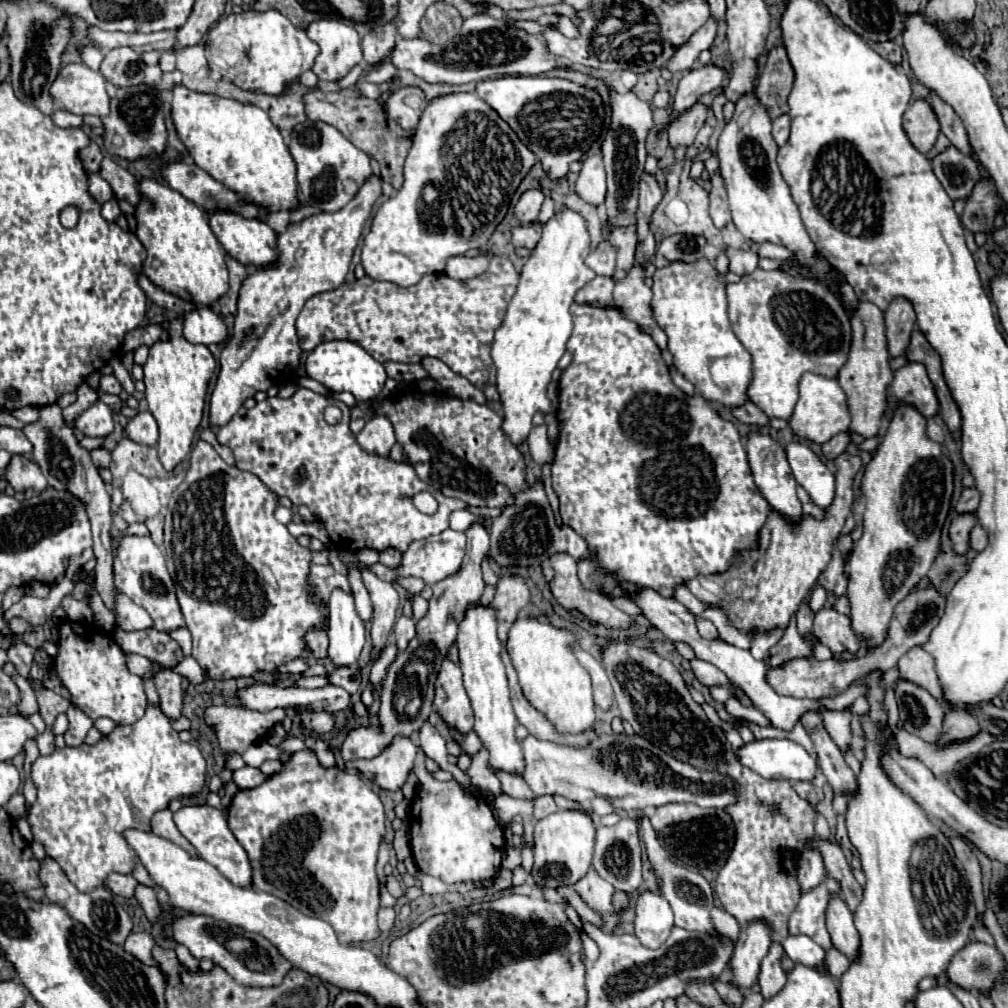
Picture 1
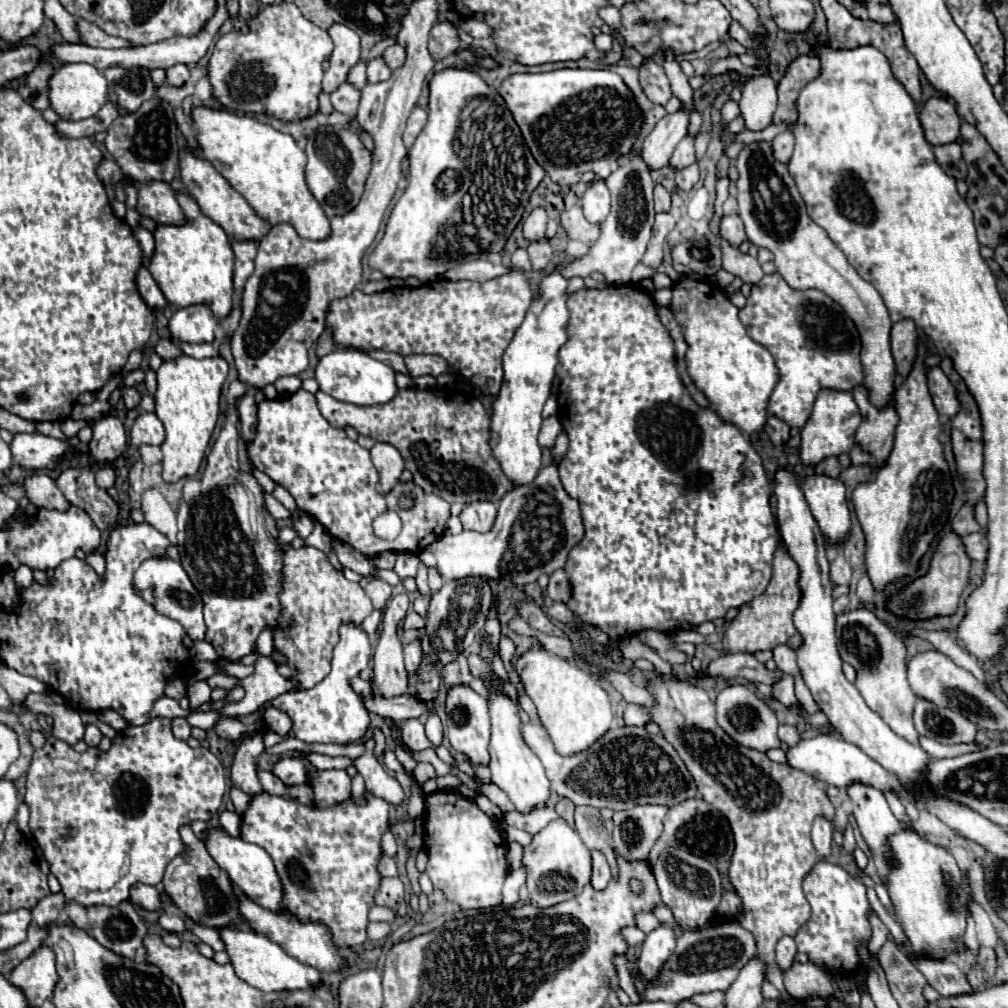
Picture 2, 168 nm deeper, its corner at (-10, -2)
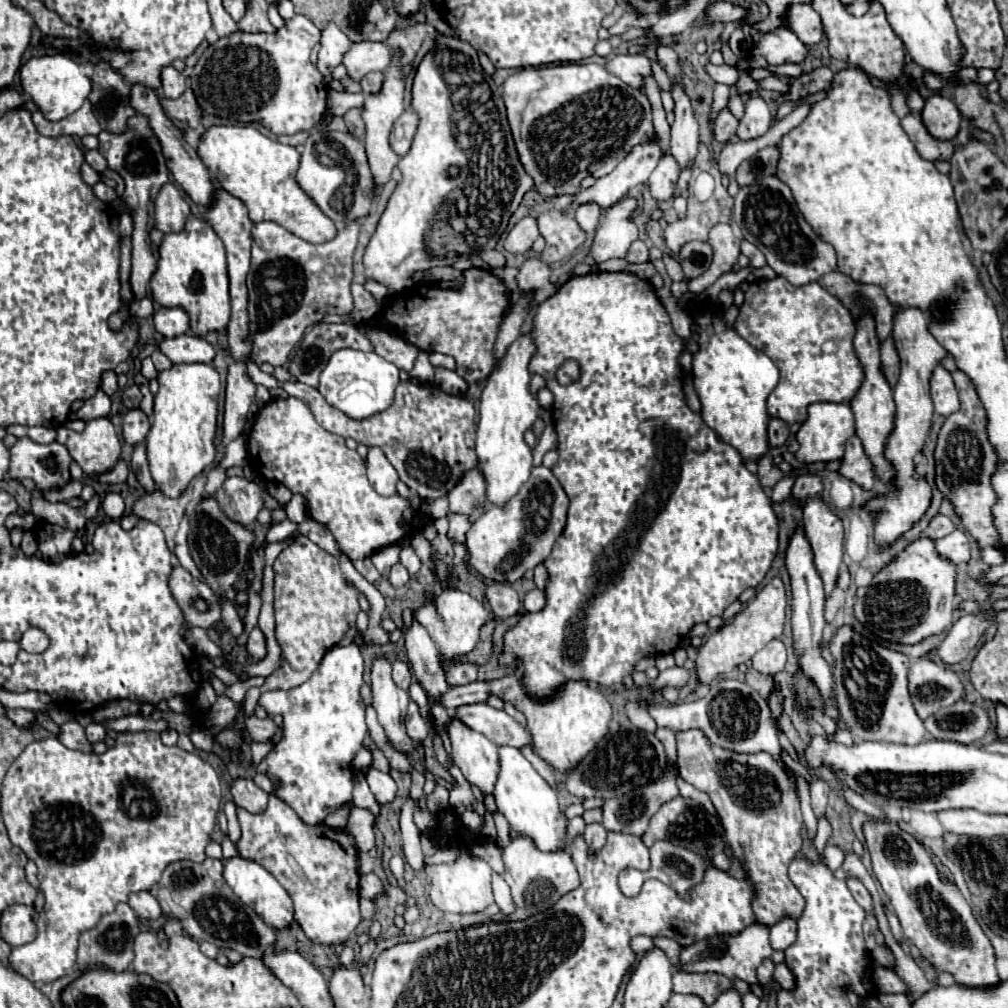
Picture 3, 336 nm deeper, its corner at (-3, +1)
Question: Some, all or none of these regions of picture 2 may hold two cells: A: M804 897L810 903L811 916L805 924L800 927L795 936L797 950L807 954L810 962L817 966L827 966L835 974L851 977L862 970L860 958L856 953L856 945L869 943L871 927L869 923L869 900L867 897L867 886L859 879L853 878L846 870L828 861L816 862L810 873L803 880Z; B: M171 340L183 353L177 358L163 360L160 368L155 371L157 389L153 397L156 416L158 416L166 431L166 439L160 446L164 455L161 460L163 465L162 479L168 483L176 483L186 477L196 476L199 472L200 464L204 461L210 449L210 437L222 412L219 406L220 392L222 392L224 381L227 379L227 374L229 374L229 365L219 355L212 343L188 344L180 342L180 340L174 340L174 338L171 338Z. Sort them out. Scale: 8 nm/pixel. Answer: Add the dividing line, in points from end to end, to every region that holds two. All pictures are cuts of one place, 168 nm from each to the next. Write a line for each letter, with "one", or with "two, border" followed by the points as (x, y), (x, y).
A: one
B: two, border (182, 353), (197, 358), (218, 355)

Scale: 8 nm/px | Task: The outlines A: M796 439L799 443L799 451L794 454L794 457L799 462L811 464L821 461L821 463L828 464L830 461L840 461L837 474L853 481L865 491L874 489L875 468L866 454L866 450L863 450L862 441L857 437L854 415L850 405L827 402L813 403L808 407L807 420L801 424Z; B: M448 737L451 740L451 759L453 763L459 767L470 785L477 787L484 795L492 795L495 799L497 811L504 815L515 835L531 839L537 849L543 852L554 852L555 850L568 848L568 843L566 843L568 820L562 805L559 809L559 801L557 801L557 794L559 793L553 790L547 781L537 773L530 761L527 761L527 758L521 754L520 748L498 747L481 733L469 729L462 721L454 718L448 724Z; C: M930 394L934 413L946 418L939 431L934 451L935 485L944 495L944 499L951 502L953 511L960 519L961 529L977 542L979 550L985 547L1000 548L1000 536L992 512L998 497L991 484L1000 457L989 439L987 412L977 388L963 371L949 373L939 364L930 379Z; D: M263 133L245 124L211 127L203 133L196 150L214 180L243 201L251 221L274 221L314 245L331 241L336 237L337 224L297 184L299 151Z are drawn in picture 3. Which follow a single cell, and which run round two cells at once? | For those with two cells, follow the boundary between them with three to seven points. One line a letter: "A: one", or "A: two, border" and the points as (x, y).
A: two, border (855, 434), (845, 443), (840, 461)
B: two, border (498, 747), (499, 769), (492, 794)
C: two, border (952, 373), (954, 387), (959, 399), (959, 408), (946, 418)
D: one

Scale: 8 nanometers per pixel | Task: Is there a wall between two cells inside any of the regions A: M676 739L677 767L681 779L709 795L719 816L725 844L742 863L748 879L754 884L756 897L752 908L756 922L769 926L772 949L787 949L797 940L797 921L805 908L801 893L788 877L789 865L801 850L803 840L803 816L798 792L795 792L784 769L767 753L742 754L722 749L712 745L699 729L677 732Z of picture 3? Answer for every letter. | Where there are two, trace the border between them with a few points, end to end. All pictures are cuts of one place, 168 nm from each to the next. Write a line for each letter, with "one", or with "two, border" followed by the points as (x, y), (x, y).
A: two, border (797, 919), (786, 915), (770, 928)

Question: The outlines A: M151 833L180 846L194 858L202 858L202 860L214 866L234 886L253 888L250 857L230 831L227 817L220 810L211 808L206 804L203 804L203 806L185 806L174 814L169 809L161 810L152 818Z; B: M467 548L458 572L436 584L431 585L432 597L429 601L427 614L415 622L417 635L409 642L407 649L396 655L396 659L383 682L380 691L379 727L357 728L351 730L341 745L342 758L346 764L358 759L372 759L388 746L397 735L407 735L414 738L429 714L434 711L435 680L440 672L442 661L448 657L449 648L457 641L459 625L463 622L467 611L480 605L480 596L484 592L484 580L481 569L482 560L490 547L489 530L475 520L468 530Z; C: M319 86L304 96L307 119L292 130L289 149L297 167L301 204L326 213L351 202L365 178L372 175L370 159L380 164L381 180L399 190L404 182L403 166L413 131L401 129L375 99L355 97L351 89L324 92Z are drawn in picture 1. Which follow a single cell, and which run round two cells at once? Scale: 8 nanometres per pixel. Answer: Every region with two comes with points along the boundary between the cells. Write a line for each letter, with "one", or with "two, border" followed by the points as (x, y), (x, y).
A: two, border (173, 814), (172, 818), (177, 830), (199, 856)
B: one
C: two, border (307, 119), (319, 120), (333, 125), (371, 157)

